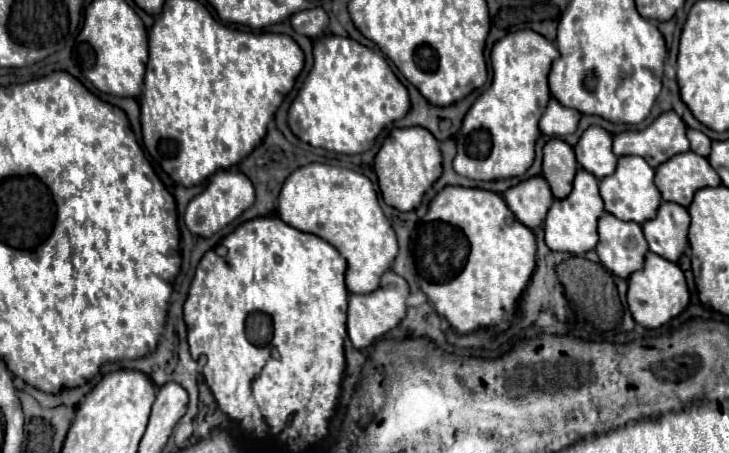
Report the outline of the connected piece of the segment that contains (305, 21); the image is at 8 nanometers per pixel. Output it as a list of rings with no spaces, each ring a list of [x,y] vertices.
[[[309,9],[303,13],[295,13],[295,17],[291,17],[291,27],[299,33],[305,35],[309,39],[317,39],[325,33],[329,23],[329,17],[323,9]]]

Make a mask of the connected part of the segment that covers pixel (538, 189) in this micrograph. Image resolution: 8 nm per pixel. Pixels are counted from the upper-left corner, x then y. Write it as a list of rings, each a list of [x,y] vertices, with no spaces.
[[[531,177],[517,187],[511,187],[507,193],[503,193],[503,199],[515,217],[529,229],[537,229],[545,221],[553,203],[551,189],[543,177]]]

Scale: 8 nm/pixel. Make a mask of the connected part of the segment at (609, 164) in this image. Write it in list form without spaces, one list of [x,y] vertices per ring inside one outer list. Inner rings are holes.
[[[589,127],[581,135],[575,145],[575,157],[577,163],[597,179],[611,175],[617,165],[617,157],[611,151],[611,135],[601,127]]]

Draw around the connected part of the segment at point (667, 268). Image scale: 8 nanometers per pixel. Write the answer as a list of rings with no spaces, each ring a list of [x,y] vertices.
[[[647,253],[645,257],[645,267],[635,271],[629,279],[629,291],[627,291],[627,303],[633,319],[647,327],[647,329],[657,329],[677,317],[687,305],[689,305],[689,289],[683,271],[679,269],[677,263],[671,263],[655,253]]]

